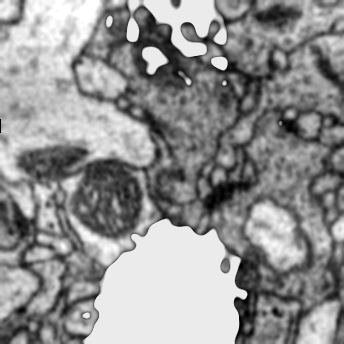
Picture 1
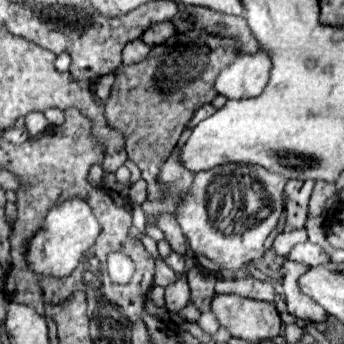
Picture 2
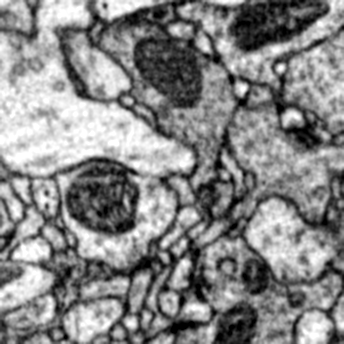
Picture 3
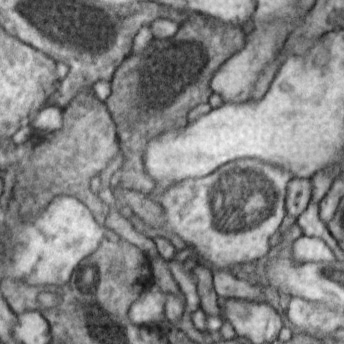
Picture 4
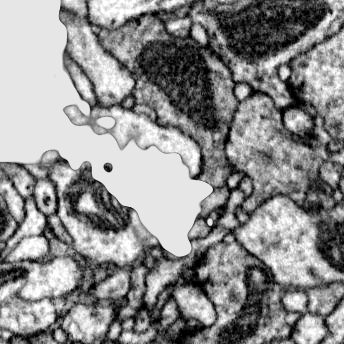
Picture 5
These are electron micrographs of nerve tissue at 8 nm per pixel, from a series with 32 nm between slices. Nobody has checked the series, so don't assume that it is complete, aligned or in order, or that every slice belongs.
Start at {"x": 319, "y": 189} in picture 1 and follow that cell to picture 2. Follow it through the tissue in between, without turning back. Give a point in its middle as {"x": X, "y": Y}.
{"x": 8, "y": 181}

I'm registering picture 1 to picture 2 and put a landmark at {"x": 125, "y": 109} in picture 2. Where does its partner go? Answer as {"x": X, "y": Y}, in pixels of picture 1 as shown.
{"x": 218, "y": 109}

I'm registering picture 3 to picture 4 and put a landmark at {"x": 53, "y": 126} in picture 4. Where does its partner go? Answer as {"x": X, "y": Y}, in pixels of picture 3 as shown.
{"x": 290, "y": 126}

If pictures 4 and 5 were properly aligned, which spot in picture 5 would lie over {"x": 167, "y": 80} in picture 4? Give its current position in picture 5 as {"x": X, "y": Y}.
{"x": 176, "y": 80}

